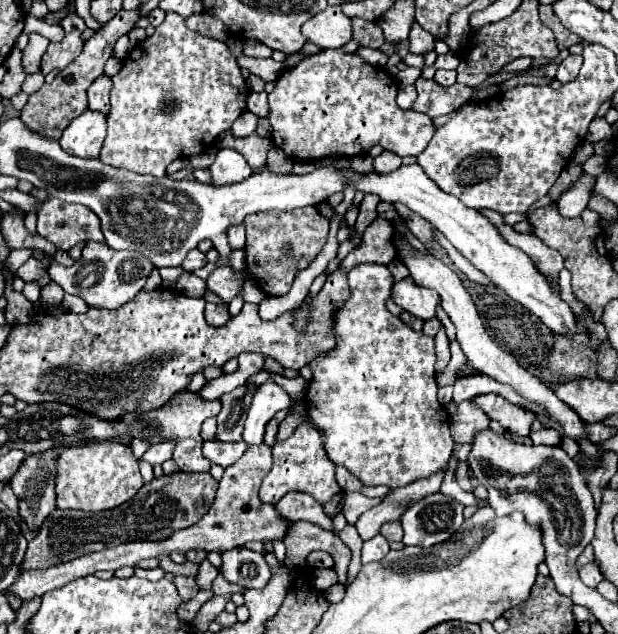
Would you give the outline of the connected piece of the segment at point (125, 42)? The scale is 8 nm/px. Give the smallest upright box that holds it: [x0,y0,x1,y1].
[113,35,132,60]

